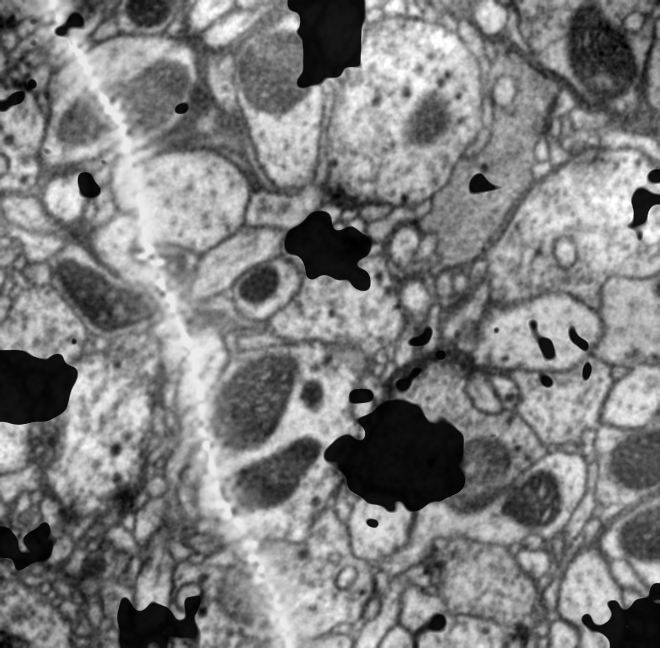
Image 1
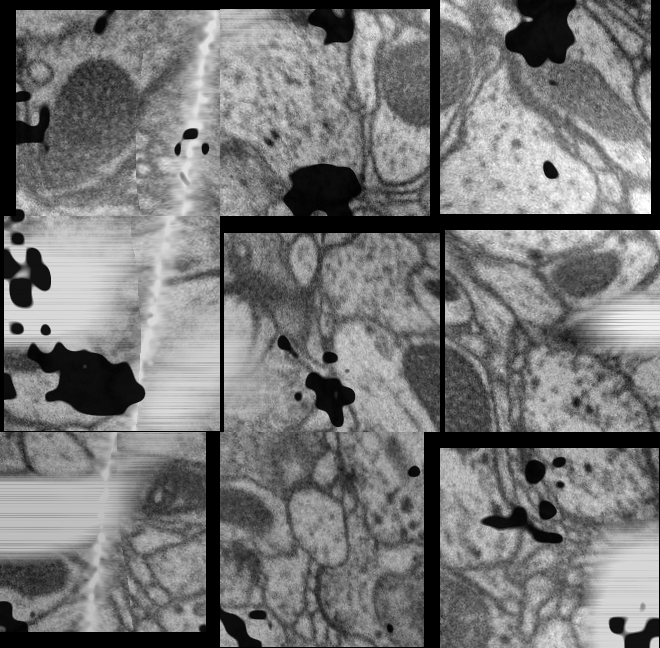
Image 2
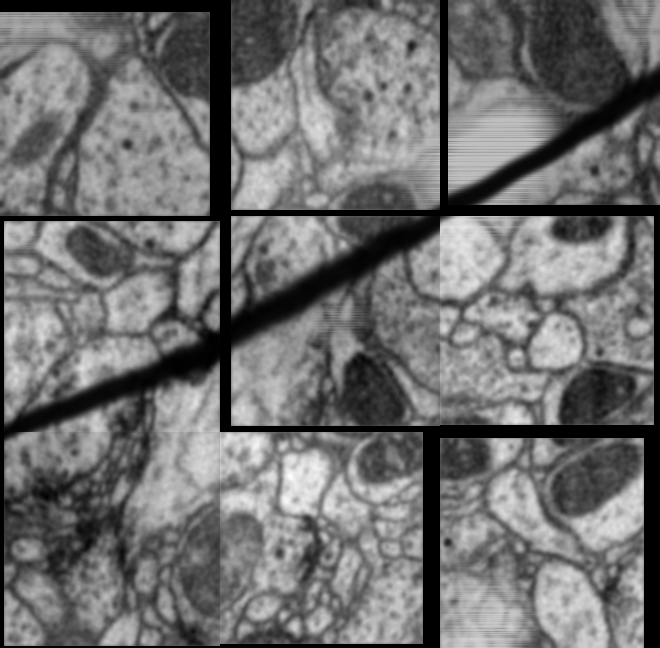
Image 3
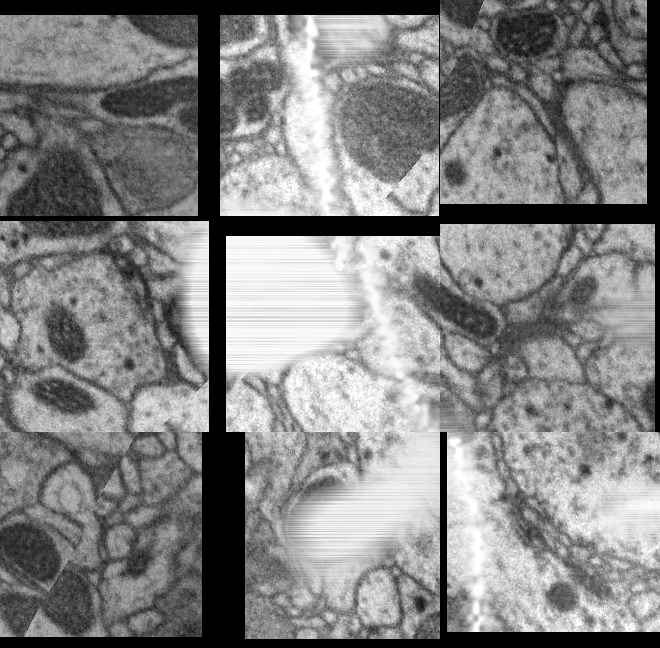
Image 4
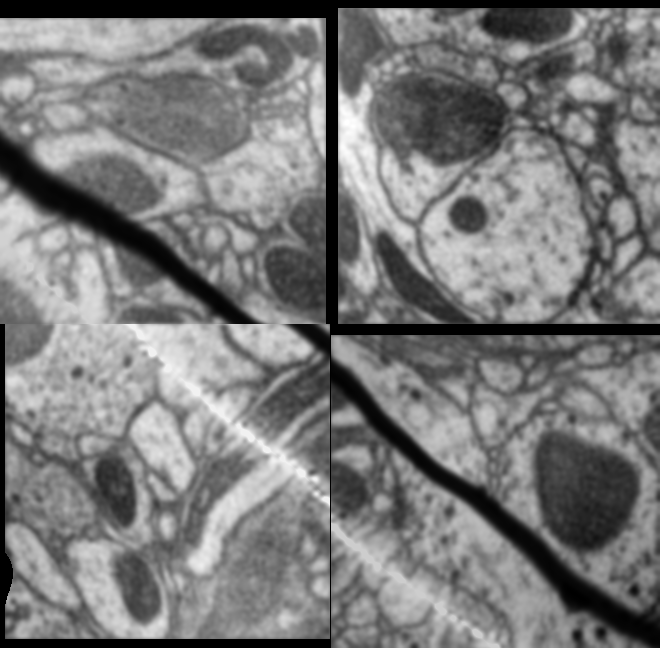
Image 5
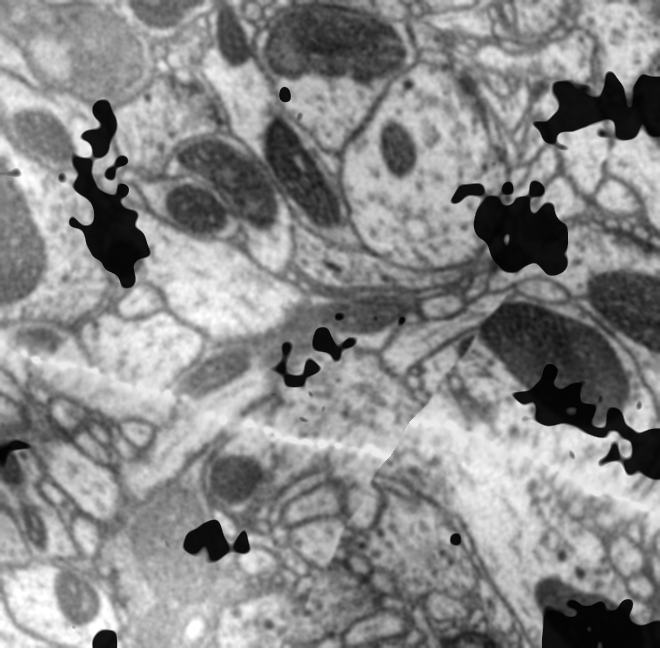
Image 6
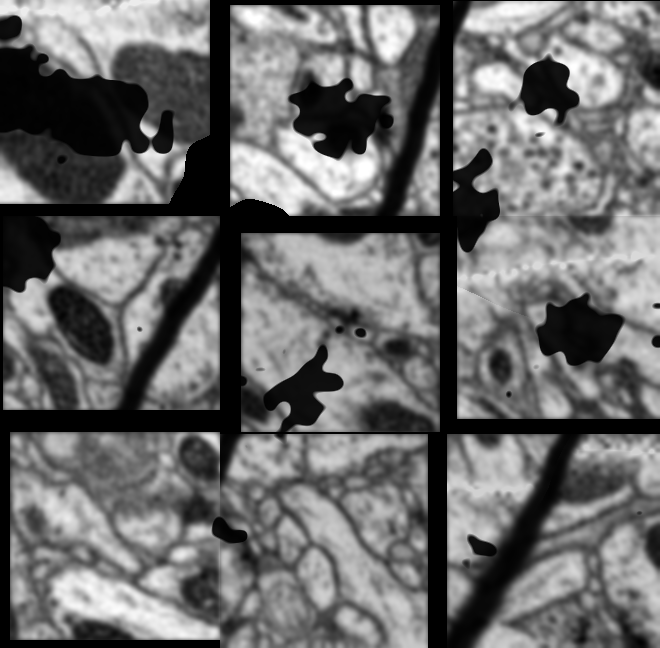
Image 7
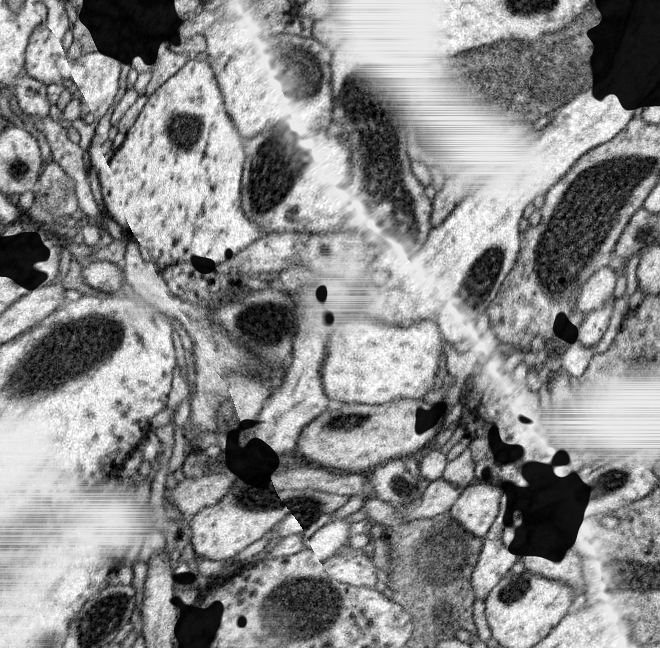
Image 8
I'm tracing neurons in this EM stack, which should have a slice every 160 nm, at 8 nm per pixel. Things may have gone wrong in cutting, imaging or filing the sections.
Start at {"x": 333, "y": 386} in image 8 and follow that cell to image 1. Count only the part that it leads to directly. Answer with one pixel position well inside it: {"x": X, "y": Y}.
{"x": 554, "y": 332}

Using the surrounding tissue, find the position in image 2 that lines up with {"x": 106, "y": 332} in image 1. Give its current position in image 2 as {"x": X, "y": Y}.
{"x": 589, "y": 361}

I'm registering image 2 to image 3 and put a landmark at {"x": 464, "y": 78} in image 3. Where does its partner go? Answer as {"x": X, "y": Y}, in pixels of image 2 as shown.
{"x": 219, "y": 98}

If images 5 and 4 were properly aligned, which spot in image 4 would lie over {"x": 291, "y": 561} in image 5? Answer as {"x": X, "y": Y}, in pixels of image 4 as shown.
{"x": 289, "y": 577}

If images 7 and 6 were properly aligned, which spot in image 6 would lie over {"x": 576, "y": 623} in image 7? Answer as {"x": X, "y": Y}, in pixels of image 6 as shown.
{"x": 381, "y": 426}

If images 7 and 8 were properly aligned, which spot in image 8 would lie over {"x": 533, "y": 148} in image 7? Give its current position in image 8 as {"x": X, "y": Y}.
{"x": 280, "y": 587}

